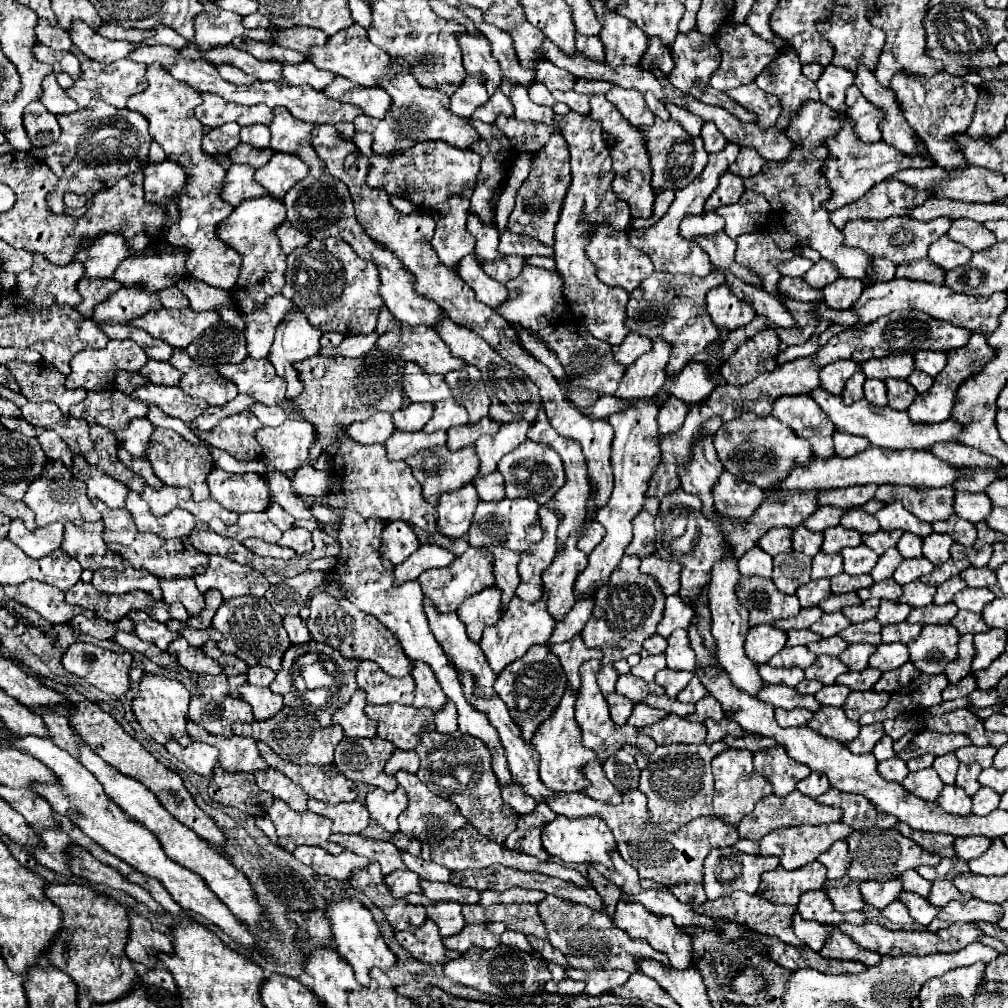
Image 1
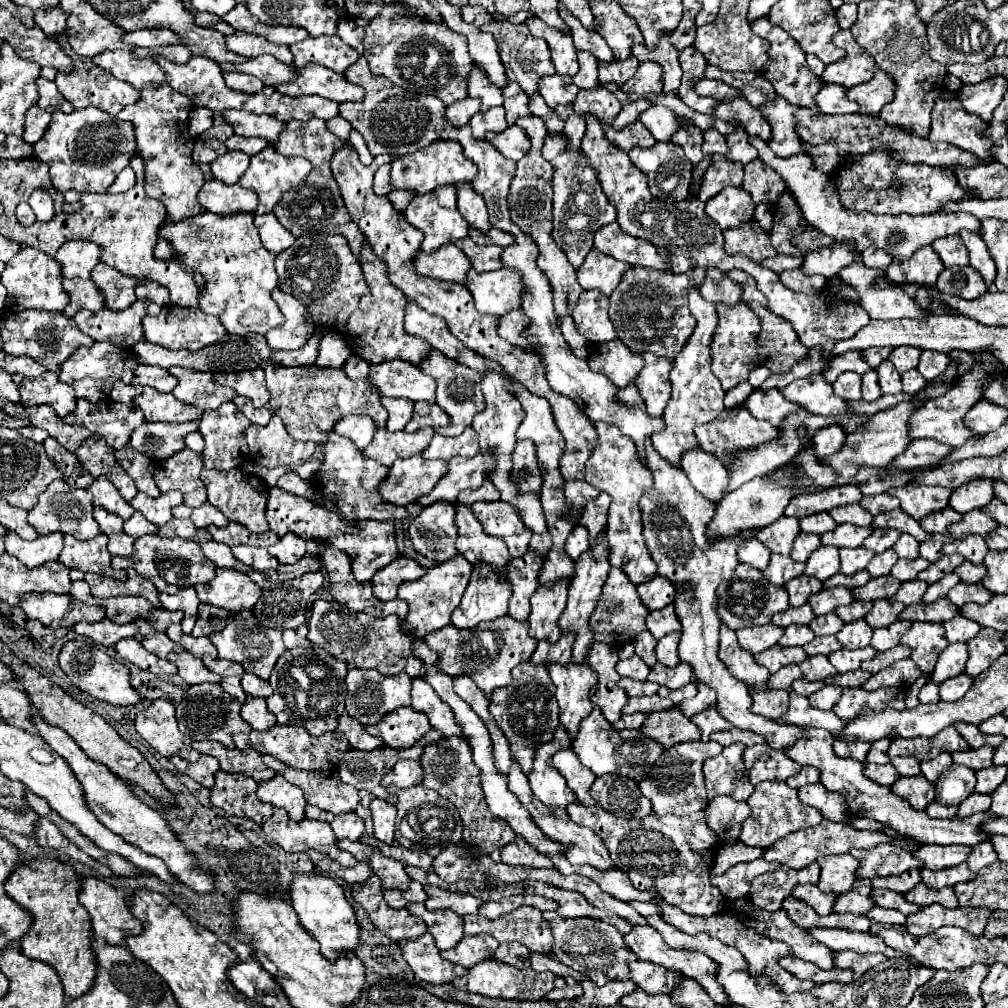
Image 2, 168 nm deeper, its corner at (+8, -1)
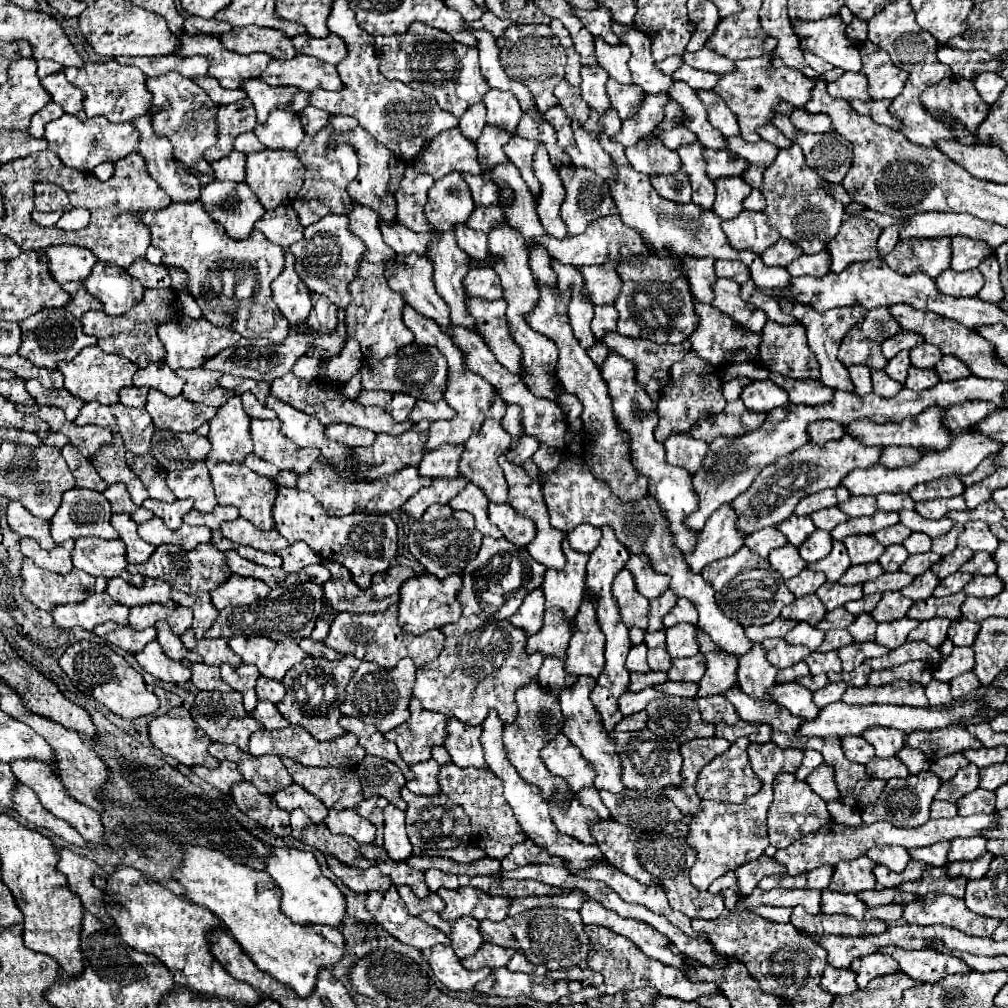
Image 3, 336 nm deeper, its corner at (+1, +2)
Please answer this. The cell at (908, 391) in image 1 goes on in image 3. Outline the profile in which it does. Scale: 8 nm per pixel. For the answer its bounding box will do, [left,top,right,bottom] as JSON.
[885,351,911,383]

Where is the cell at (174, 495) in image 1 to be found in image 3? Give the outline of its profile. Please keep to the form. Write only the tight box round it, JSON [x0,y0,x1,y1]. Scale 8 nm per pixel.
[143,499,193,529]

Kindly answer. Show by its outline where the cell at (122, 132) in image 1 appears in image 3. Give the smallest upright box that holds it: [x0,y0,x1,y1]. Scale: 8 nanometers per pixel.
[45,115,139,171]

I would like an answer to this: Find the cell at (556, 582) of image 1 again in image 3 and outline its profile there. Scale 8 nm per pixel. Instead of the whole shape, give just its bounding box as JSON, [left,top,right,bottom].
[527,609,571,661]

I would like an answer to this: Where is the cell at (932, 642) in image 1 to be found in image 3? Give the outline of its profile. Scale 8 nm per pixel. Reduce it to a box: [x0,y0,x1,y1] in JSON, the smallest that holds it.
[909,617,951,647]

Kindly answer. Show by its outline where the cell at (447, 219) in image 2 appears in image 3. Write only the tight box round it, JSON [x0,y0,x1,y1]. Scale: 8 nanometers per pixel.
[425,173,475,231]

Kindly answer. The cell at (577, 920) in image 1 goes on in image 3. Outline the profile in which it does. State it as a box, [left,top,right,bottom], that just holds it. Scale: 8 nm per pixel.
[585,925,723,1001]

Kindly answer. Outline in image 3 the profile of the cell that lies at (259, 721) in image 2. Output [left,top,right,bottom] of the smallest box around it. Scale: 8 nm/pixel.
[251,701,289,731]

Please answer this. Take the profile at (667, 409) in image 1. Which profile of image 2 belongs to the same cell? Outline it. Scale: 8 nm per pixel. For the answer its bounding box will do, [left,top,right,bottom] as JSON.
[636,352,672,418]

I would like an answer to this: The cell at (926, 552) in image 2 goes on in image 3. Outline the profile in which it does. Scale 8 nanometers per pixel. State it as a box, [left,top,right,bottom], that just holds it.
[931,525,963,555]

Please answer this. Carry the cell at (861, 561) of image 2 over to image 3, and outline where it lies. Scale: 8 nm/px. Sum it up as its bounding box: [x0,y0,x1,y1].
[843,535,885,565]

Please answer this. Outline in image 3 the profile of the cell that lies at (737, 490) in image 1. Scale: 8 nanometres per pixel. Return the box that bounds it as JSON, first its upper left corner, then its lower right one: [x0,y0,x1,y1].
[665,433,707,473]

